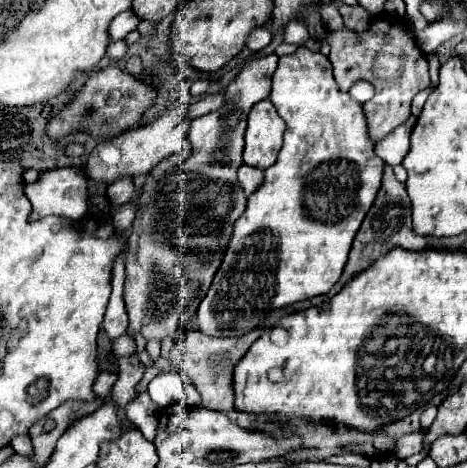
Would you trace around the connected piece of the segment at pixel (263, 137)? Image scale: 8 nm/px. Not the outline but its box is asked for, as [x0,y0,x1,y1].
[244,98,284,168]

